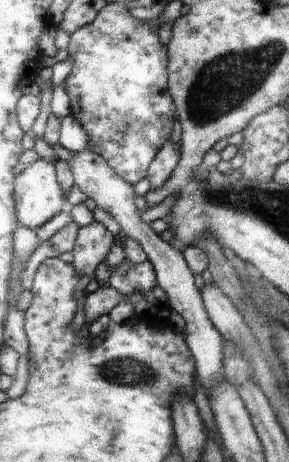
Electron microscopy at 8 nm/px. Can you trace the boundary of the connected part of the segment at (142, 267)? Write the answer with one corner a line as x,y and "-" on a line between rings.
125,258
119,266
115,266
110,272
107,286
127,297
135,292
147,295
155,288
156,280
155,270
149,260
131,264

